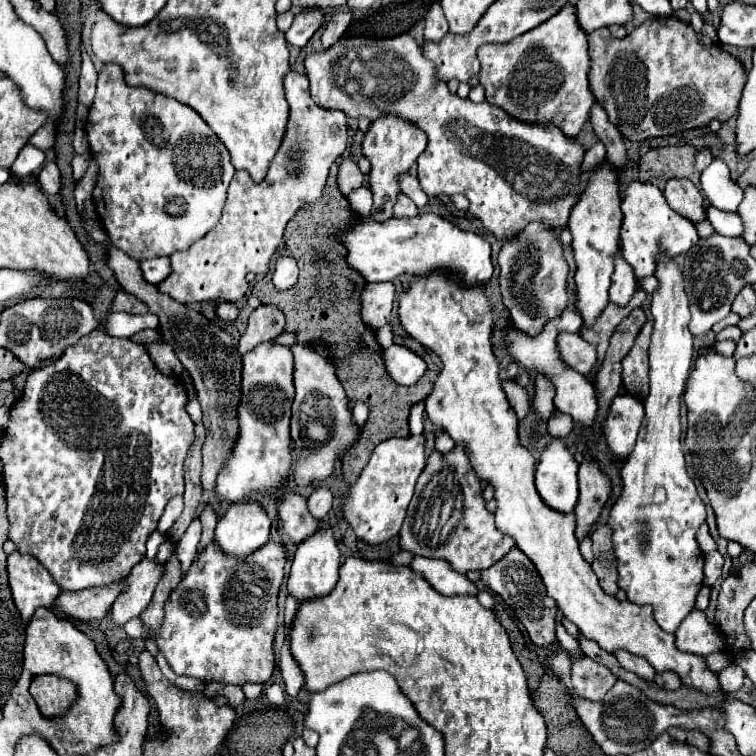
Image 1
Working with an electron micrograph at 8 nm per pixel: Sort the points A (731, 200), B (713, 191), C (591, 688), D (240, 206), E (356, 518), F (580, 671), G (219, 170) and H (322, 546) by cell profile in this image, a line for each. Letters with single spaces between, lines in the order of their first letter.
A B
C F
D
E
G
H

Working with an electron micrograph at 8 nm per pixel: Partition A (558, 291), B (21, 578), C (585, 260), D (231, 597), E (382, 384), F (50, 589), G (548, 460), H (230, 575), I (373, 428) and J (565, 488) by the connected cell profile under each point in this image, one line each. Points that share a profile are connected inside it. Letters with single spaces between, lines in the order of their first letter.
A
B F
C
D H
E I
G J

